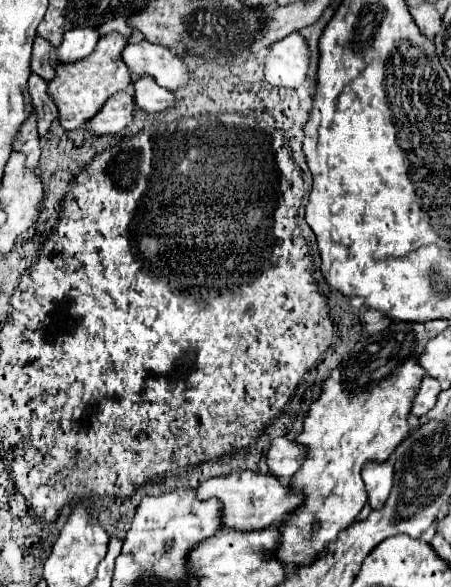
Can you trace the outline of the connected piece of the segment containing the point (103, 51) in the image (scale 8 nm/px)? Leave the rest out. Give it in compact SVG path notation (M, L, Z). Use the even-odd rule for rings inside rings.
M111 32L99 38L97 48L87 58L69 64L51 62L55 68L55 78L49 82L49 96L59 108L59 124L65 130L83 128L87 120L101 110L101 106L109 96L127 90L133 84L125 62L121 62L121 50L125 48L125 44L127 40L121 34Z

